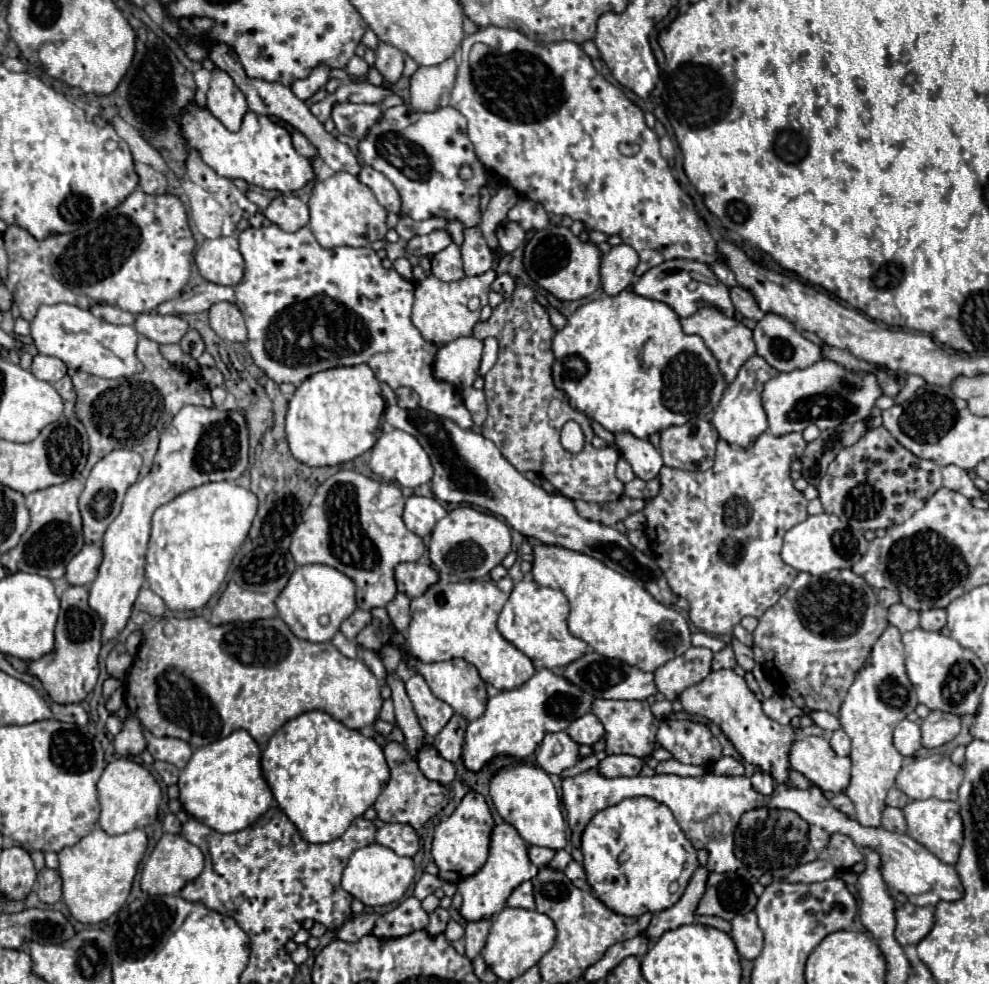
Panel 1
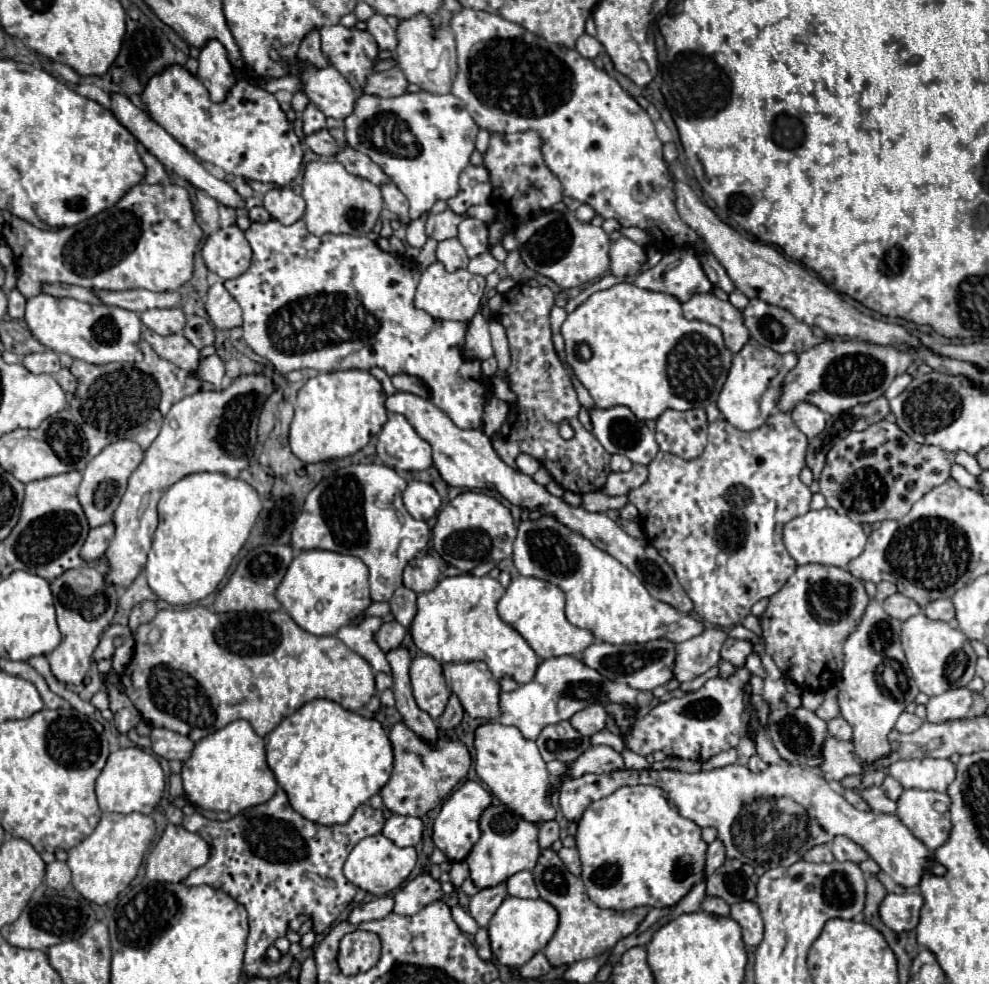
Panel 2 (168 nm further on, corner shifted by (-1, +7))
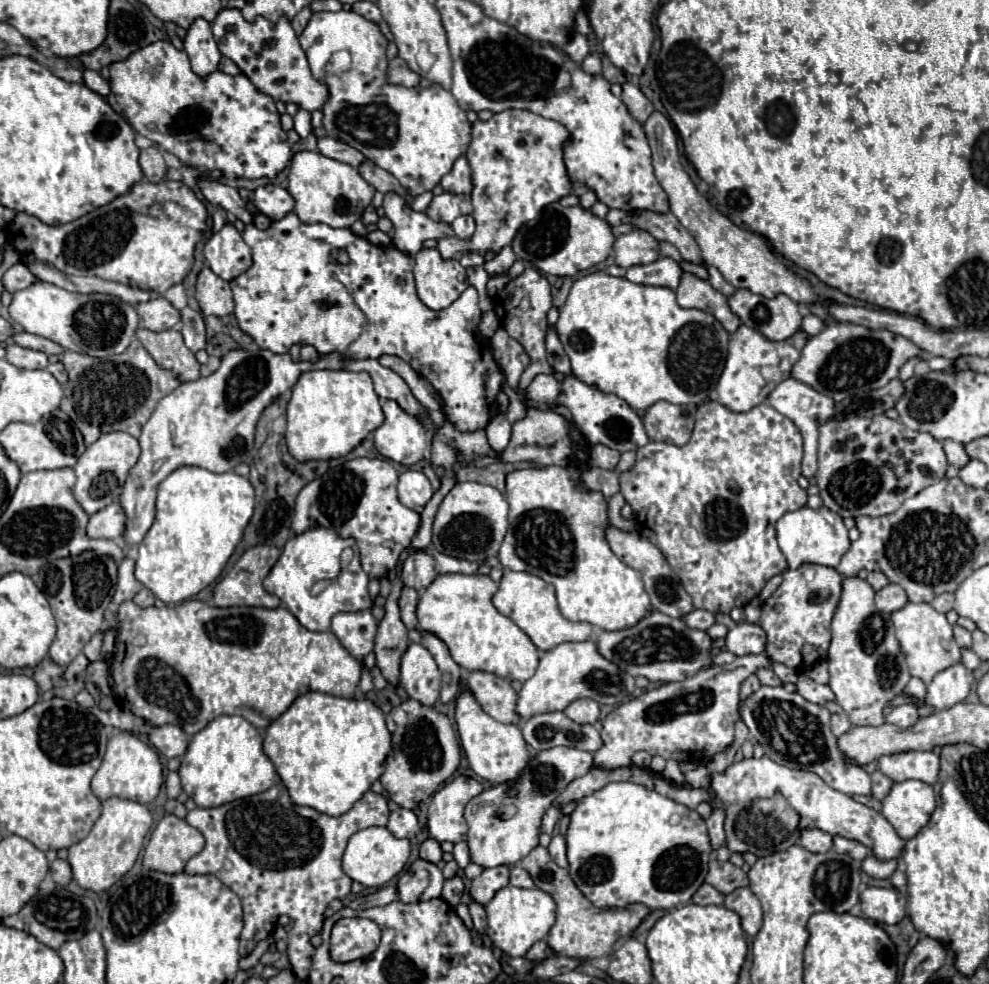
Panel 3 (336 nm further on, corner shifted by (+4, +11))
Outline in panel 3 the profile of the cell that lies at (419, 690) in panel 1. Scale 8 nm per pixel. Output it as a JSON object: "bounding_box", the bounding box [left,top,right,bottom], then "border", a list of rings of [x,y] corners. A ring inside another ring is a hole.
{"bounding_box":[400,642,440,706],"border":[[[412,642],[400,662],[400,684],[408,696],[432,706],[440,698],[440,682],[440,670],[432,654],[422,644]]]}

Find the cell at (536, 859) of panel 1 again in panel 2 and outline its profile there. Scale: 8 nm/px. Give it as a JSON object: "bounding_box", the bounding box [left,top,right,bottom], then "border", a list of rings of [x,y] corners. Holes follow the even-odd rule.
{"bounding_box":[539,820,559,848],"border":[[[555,820],[543,822],[539,826],[539,846],[541,848],[551,848],[551,844],[559,840],[559,824]]]}

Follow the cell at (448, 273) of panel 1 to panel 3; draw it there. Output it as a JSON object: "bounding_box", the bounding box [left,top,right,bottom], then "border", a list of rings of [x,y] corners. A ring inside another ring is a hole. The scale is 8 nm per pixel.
{"bounding_box":[438,110,572,260],"border":[[[502,110],[500,114],[494,114],[490,120],[476,120],[472,124],[472,142],[466,152],[466,158],[470,162],[472,170],[472,198],[473,213],[476,231],[469,240],[452,238],[440,238],[438,240],[438,252],[444,258],[460,260],[464,252],[472,250],[472,242],[482,242],[482,254],[486,252],[500,252],[504,246],[508,246],[518,232],[518,228],[530,220],[534,220],[544,206],[550,202],[558,202],[560,198],[568,196],[572,190],[572,182],[568,178],[564,160],[562,160],[562,146],[570,140],[568,130],[556,122],[542,118],[538,114],[532,114],[528,110]]]}

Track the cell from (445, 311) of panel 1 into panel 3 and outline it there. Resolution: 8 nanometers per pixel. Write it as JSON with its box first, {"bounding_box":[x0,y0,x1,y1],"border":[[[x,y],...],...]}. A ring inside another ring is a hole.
{"bounding_box":[414,248,466,308],"border":[[[422,248],[414,260],[416,292],[428,308],[448,308],[466,290],[466,269],[456,260],[444,260],[436,248]]]}

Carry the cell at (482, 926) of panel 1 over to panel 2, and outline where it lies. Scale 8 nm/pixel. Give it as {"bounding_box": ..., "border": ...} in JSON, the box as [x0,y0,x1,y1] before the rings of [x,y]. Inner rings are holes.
{"bounding_box":[469,884,507,928],"border":[[[505,884],[493,886],[493,888],[483,888],[479,890],[471,902],[469,902],[469,914],[475,918],[475,922],[481,928],[487,928],[495,910],[501,906],[501,902],[505,900],[507,892],[505,892]]]}

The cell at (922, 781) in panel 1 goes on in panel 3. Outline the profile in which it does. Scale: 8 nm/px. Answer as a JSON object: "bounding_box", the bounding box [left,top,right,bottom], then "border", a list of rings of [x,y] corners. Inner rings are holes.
{"bounding_box":[878,752,940,784],"border":[[[900,752],[878,758],[878,770],[894,782],[910,778],[934,784],[940,772],[940,758],[936,752]]]}

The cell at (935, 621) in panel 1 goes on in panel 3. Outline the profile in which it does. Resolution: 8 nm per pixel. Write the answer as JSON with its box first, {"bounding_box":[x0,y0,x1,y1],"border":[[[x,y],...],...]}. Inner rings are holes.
{"bounding_box":[932,594,954,614],"border":[[[940,594],[940,596],[936,596],[936,598],[932,600],[932,606],[934,606],[938,612],[946,614],[948,610],[954,608],[954,594]]]}

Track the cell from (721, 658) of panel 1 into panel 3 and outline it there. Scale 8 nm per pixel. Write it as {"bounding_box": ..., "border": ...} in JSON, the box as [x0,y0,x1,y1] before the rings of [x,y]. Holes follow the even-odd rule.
{"bounding_box":[726,622,766,654],"border":[[[738,622],[726,636],[726,648],[736,654],[760,654],[766,646],[766,634],[758,624]]]}

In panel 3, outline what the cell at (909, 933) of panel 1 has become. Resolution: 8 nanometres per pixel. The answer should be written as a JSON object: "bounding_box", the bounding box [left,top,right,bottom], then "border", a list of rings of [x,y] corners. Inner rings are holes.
{"bounding_box":[860,886,906,924],"border":[[[868,886],[860,894],[862,916],[878,924],[898,924],[906,916],[906,896],[896,888]]]}

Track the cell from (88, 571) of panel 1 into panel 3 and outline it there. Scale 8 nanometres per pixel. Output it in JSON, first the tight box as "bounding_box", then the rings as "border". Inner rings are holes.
{"bounding_box":[88,502,126,540],"border":[[[118,502],[108,504],[104,510],[90,516],[88,536],[90,538],[108,538],[116,540],[126,530],[126,514]]]}

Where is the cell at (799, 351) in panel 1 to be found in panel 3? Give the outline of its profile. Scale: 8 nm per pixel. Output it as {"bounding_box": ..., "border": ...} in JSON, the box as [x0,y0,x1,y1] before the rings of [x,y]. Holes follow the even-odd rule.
{"bounding_box":[728,288,802,340],"border":[[[742,288],[728,298],[728,304],[742,324],[758,330],[768,340],[786,340],[802,326],[798,304],[786,294],[764,298]]]}

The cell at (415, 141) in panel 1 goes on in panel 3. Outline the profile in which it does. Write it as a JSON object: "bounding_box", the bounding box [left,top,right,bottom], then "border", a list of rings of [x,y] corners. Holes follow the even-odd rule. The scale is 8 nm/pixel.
{"bounding_box":[300,10,470,196],"border":[[[352,10],[314,12],[308,26],[300,34],[300,46],[308,56],[312,76],[328,86],[328,100],[322,106],[322,126],[326,134],[360,150],[376,166],[386,168],[394,178],[400,180],[404,188],[412,192],[412,196],[420,196],[422,192],[432,190],[436,184],[440,184],[442,176],[450,172],[456,158],[466,154],[470,144],[470,122],[466,118],[466,112],[458,106],[448,90],[438,84],[430,88],[404,88],[386,80],[388,40],[376,22],[368,22]],[[340,50],[348,50],[352,54],[352,68],[342,76],[330,76],[324,66],[330,62],[332,52]]]}

